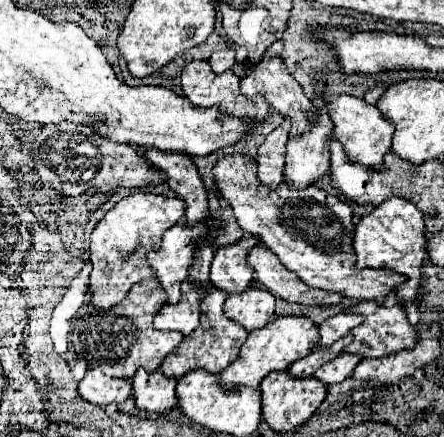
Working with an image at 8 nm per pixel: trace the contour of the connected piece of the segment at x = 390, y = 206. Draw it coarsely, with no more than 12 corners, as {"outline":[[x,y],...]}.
{"outline":[[390,198],[354,232],[358,268],[388,268],[420,298],[426,234],[422,212]]}

